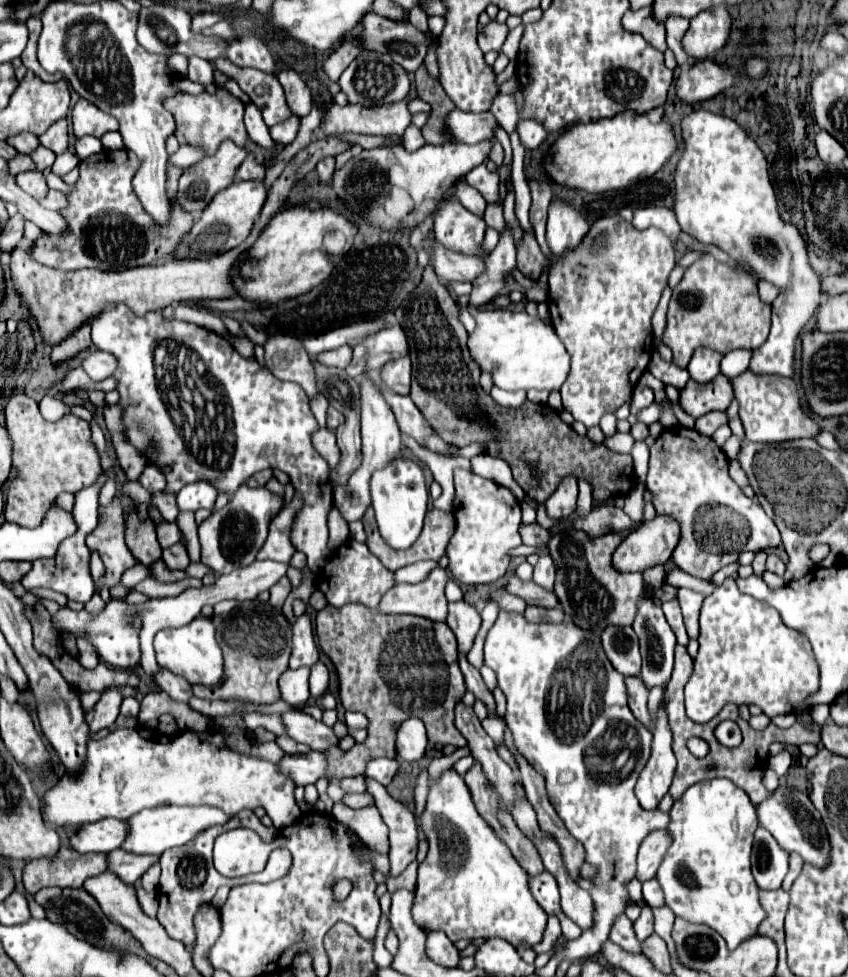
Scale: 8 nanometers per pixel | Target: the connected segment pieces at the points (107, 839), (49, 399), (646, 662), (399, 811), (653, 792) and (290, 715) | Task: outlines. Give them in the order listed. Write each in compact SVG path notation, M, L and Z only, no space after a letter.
M98 820L92 824L84 824L76 830L70 840L70 846L76 852L112 852L122 848L128 838L128 822L126 820Z
M46 394L40 402L40 412L44 414L46 420L58 420L66 412L66 404L58 402L52 394Z
M646 594L640 598L636 620L634 620L632 628L640 638L640 652L642 652L642 670L640 670L638 678L646 684L646 688L666 686L670 680L670 674L672 674L676 636L664 618L664 612L660 608L660 600L654 594Z
M366 778L368 792L376 800L382 820L389 830L390 874L398 876L416 858L418 852L418 826L414 814L398 800L394 800L382 784Z
M660 704L654 742L652 742L652 756L636 784L636 798L640 800L640 806L644 810L658 810L662 796L668 793L677 765L670 744L672 744L672 734L664 708Z
M288 710L282 712L282 724L284 724L284 734L292 738L294 742L308 744L312 750L326 750L330 746L338 744L338 738L334 736L332 728L328 728L322 722L316 722L310 714L302 710Z

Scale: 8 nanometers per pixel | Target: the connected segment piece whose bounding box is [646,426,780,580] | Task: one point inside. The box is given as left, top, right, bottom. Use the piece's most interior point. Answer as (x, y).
(688, 477)

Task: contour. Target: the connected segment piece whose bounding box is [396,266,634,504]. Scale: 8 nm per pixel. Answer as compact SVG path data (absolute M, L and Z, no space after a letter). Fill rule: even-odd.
M430 266L424 268L422 282L398 306L396 320L404 328L410 344L410 398L424 414L426 422L440 438L458 448L480 442L486 454L506 460L528 500L538 504L546 502L566 474L592 482L594 502L606 502L618 494L628 494L634 486L632 458L628 454L618 454L604 444L598 446L588 438L580 438L548 404L526 400L520 408L506 408L482 390L478 384L478 364L472 362L468 334L460 322L460 306Z

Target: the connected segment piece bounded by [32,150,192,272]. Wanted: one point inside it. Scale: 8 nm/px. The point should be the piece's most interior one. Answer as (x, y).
(107, 229)

